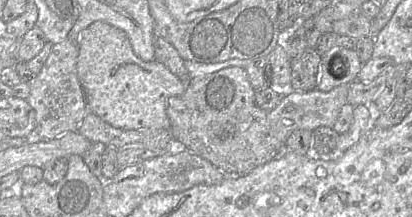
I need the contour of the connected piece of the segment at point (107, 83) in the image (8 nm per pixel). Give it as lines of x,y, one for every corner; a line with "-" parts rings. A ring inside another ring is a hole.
103,21
82,30
78,42
77,75
85,93
88,112
124,130
170,129
167,99
182,95
188,82
181,81
157,60
145,62
134,52
126,33

